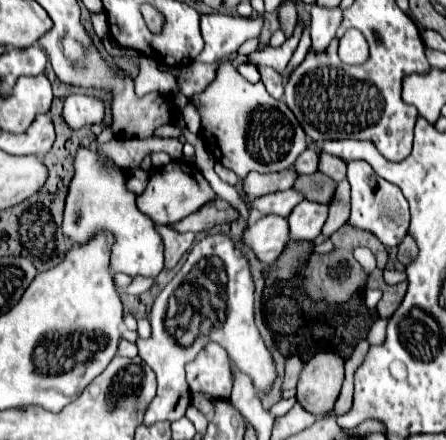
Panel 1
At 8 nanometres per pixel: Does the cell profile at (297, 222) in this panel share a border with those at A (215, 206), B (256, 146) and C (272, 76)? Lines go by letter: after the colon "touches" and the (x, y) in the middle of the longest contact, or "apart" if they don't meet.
A: apart
B: apart
C: apart

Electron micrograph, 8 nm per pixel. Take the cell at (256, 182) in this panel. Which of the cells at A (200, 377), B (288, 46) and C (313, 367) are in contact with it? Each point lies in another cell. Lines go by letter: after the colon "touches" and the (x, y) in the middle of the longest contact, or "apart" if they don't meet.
A: apart
B: apart
C: apart

